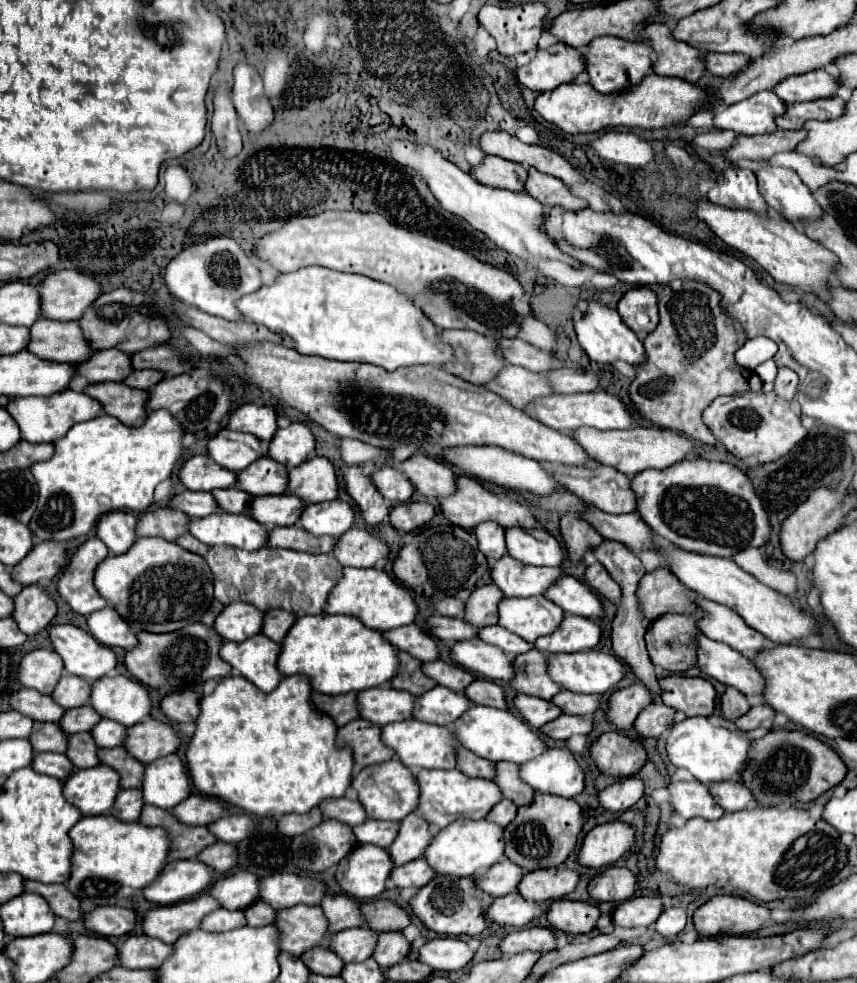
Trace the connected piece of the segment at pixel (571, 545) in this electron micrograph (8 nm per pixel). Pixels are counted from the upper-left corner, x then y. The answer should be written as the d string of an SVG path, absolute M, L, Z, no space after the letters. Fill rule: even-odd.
M566 515L560 519L560 533L568 551L568 559L572 563L580 563L588 551L592 551L604 541L592 525L588 525L576 515Z

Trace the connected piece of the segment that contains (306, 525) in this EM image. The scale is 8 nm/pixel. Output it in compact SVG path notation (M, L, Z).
M334 499L328 503L308 505L302 511L302 521L298 521L298 527L314 535L340 537L354 525L354 515L356 513L348 503Z

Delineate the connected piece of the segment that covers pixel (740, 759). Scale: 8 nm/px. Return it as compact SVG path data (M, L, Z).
M688 717L680 723L674 723L666 737L668 761L674 767L686 767L704 785L734 779L736 773L744 767L750 751L748 737L740 737L738 729L726 729L724 725L714 726L709 717Z

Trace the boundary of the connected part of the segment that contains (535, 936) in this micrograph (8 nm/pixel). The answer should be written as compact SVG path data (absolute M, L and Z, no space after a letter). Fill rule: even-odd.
M528 927L508 933L498 947L502 955L516 955L522 951L546 953L556 949L556 939L554 939L554 931L548 927Z

